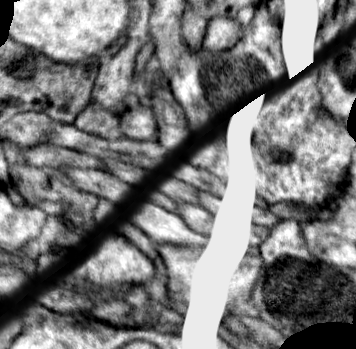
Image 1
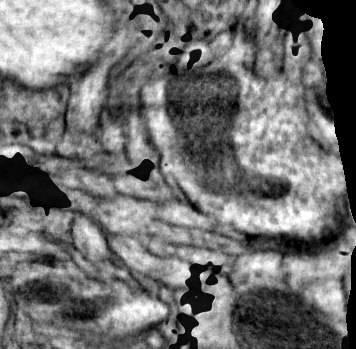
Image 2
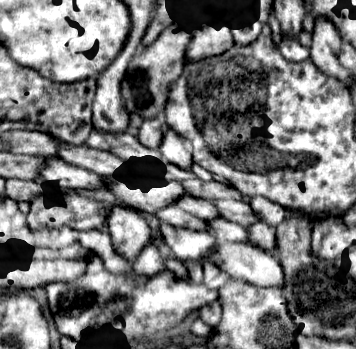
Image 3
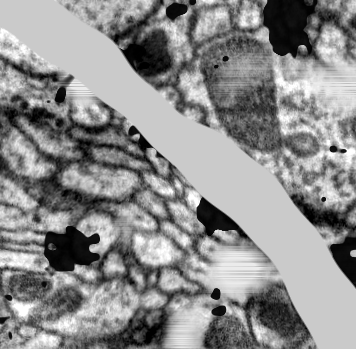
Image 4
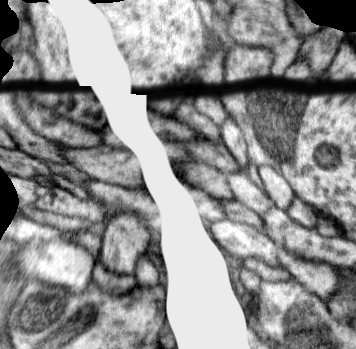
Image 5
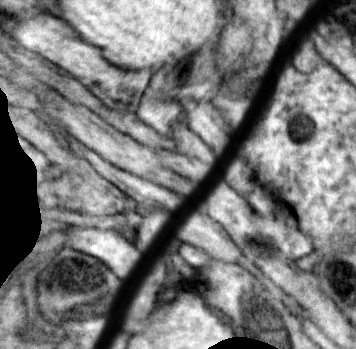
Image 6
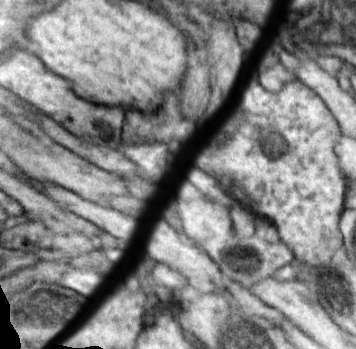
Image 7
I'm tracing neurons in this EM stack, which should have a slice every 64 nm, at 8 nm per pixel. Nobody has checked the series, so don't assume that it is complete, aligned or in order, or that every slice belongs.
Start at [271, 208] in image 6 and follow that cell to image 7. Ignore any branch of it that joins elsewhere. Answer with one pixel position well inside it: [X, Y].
[243, 221]

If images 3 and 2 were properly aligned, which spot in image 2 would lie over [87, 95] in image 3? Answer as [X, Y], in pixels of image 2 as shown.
[60, 104]

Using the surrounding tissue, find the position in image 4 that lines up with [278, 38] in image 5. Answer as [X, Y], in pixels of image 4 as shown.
[226, 0]

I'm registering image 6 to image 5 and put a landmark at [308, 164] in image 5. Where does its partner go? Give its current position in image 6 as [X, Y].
[279, 140]

